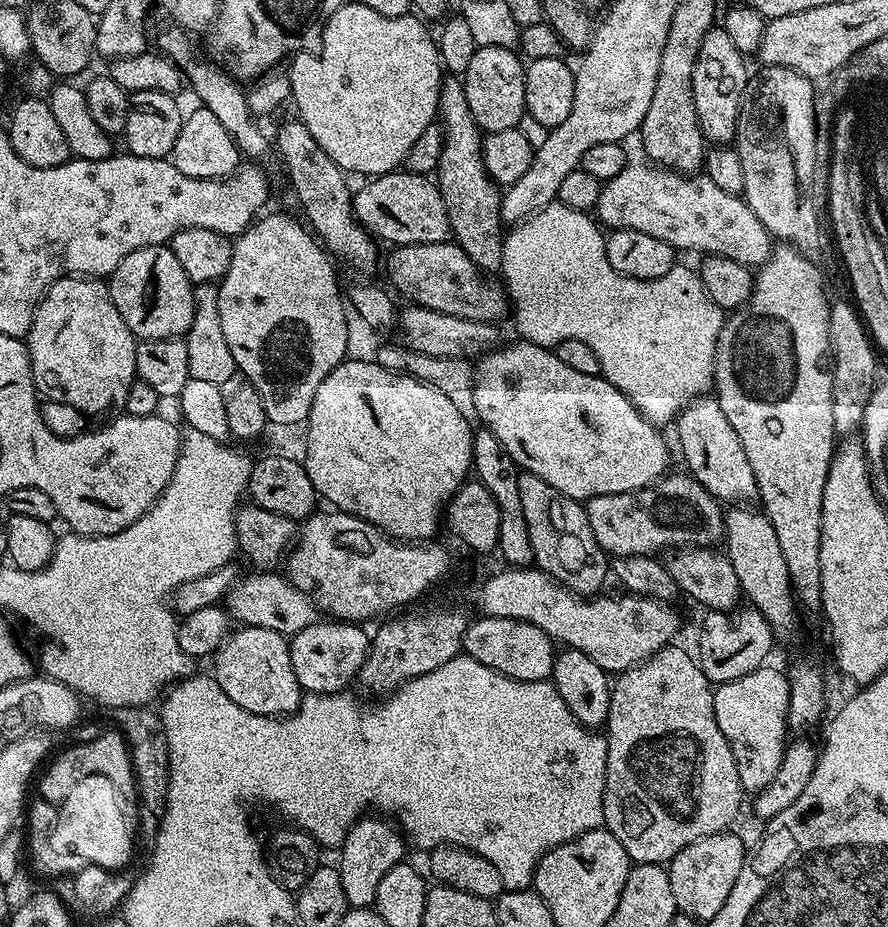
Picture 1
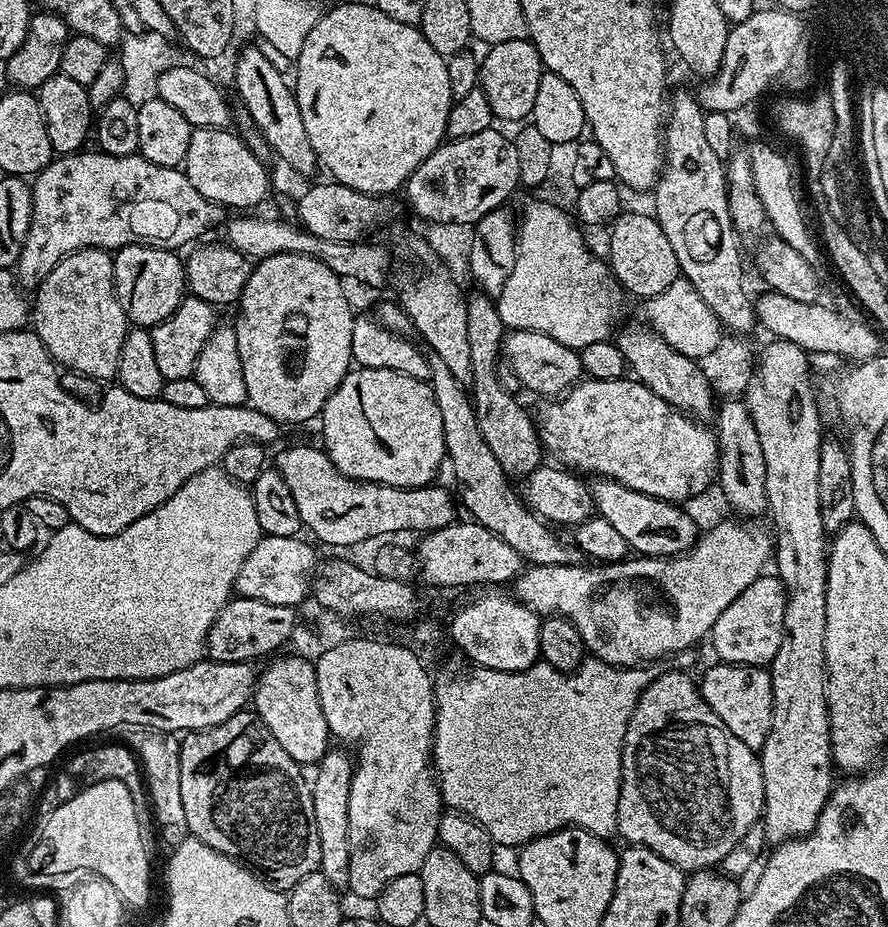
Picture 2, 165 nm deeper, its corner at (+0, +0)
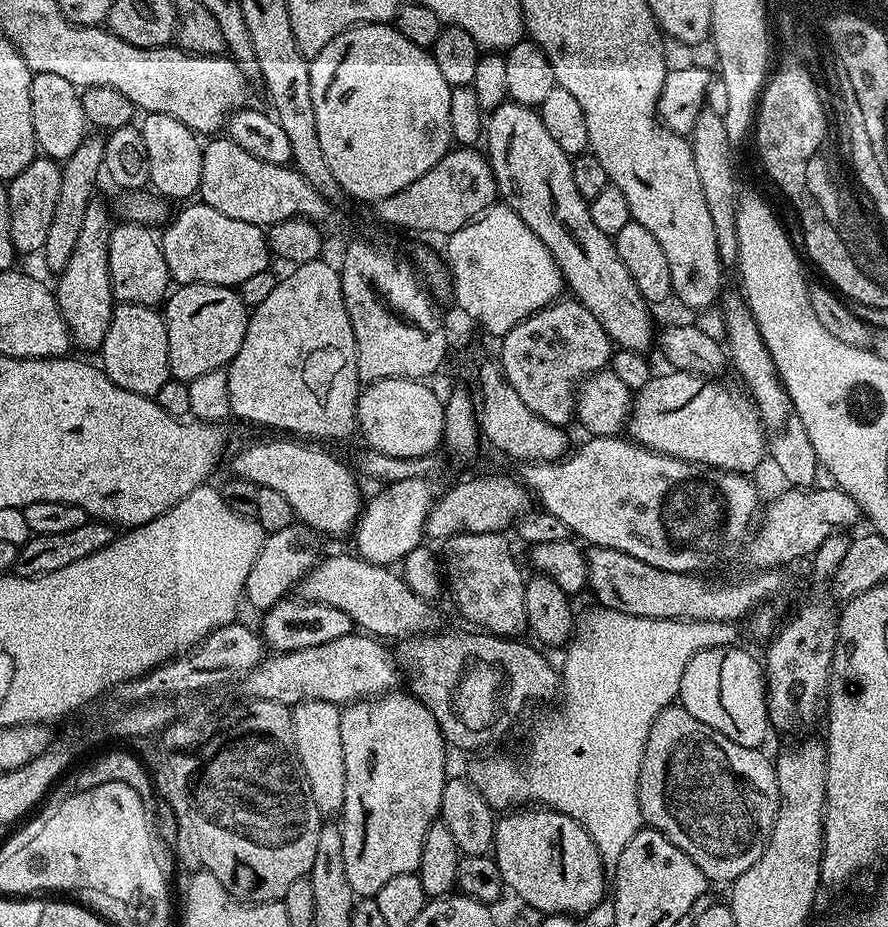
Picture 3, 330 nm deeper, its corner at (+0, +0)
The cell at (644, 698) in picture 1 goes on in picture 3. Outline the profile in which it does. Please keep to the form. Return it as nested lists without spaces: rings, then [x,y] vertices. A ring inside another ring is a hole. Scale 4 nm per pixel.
[[[682,706],[663,708],[654,726],[650,726],[638,782],[638,802],[644,824],[666,834],[709,881],[738,879],[766,850],[780,809],[780,791],[775,763],[762,753],[760,748],[738,746],[738,742],[726,738],[726,734],[718,734],[718,730],[706,726],[706,722],[698,722],[698,718]]]

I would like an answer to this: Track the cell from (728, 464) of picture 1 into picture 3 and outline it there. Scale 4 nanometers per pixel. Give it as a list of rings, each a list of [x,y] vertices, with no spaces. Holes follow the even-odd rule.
[[[511,102],[498,106],[486,120],[486,144],[487,140],[486,155],[496,179],[499,199],[511,206],[514,214],[518,214],[518,218],[522,218],[522,222],[526,222],[526,226],[530,226],[530,230],[534,230],[534,234],[542,238],[542,246],[550,250],[554,262],[564,276],[567,291],[584,304],[586,310],[594,314],[594,318],[598,318],[598,326],[606,330],[606,334],[617,349],[625,348],[641,354],[647,353],[649,351],[647,348],[651,344],[653,347],[654,344],[652,316],[648,313],[650,305],[642,298],[642,294],[638,294],[638,286],[634,286],[630,270],[626,270],[622,258],[618,258],[615,239],[602,234],[602,230],[594,226],[594,218],[590,218],[588,201],[582,198],[582,194],[578,194],[578,186],[574,186],[573,157],[567,156],[554,143],[554,138],[550,138],[546,126],[542,126],[539,111]]]

